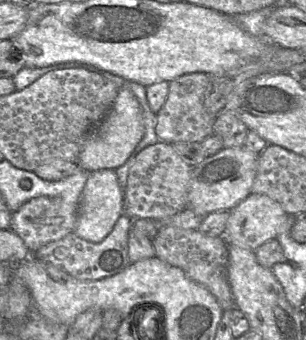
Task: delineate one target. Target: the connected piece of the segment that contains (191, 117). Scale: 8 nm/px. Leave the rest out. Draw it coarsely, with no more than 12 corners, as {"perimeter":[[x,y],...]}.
{"perimeter":[[210,75],[169,82],[156,115],[160,142],[201,143],[215,118],[204,107]]}

